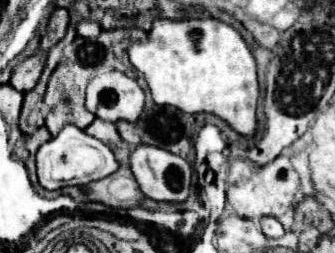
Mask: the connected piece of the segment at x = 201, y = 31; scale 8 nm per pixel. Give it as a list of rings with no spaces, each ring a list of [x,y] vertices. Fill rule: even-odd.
[[[155,18],[151,30],[147,32],[147,40],[131,42],[127,54],[131,64],[145,76],[155,104],[175,106],[187,114],[209,112],[225,120],[233,130],[237,130],[243,136],[255,134],[257,128],[255,108],[259,98],[257,66],[245,40],[233,26],[217,18],[189,18],[189,20]]]

